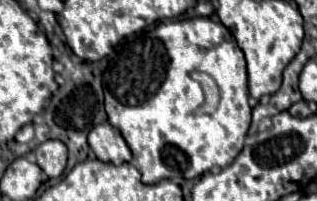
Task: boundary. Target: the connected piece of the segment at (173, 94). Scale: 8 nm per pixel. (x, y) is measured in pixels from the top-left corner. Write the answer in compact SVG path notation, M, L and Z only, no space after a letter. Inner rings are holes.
M188 18L188 20L166 20L166 22L160 22L152 28L146 28L138 34L132 34L128 36L126 40L122 40L116 48L116 54L110 58L110 64L104 72L104 106L106 106L106 114L108 114L108 122L120 130L120 134L124 136L126 144L130 146L132 150L132 164L140 170L142 174L142 182L144 184L156 184L164 178L168 180L180 180L180 178L196 178L200 176L202 172L206 170L212 170L212 168L224 168L228 164L234 162L234 158L238 156L240 148L244 146L244 138L246 138L246 132L248 132L248 126L250 126L250 104L248 104L248 78L246 78L246 62L244 62L244 56L242 56L242 50L238 48L234 36L230 34L230 30L220 24L220 22L212 22L210 18ZM198 70L198 72L206 72L210 74L218 88L220 88L220 106L216 108L214 114L208 114L208 116L196 116L196 110L202 102L202 86L190 78L190 74Z

